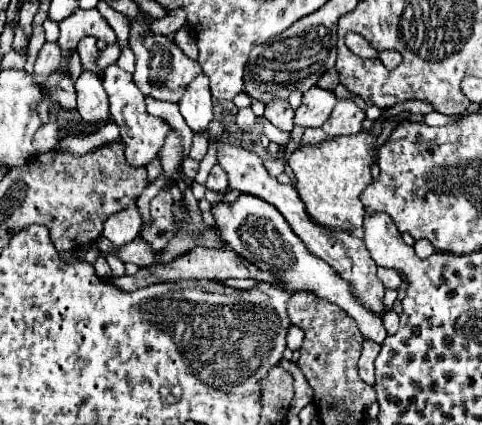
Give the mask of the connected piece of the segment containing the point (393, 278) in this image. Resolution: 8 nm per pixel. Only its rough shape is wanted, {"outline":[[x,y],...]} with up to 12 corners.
{"outline":[[378,267],[386,289],[398,289],[402,277],[396,269]]}

